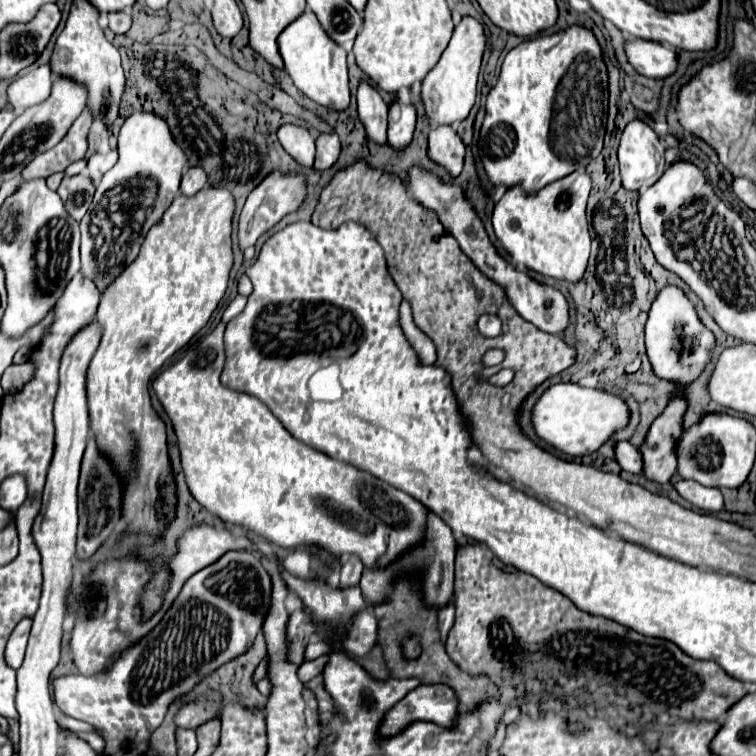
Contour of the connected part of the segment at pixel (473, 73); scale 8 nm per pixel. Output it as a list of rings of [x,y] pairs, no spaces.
[[[465,16],[453,32],[453,38],[445,52],[441,54],[439,62],[433,66],[433,70],[425,76],[423,80],[423,104],[429,120],[437,126],[441,124],[457,124],[467,118],[471,112],[475,98],[477,98],[477,78],[479,78],[479,68],[481,68],[481,58],[487,46],[487,36],[485,36],[485,24]]]

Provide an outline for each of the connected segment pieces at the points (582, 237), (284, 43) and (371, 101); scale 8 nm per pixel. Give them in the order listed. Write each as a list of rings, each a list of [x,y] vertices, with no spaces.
[[[575,170],[531,194],[525,194],[519,184],[511,186],[493,210],[493,228],[499,246],[511,256],[511,262],[521,268],[525,266],[539,274],[579,282],[591,250],[591,234],[585,214],[589,192],[591,176],[585,170]]]
[[[305,10],[295,18],[277,38],[281,58],[285,62],[287,74],[293,78],[295,86],[321,106],[341,110],[349,106],[349,76],[347,76],[347,52],[335,44],[327,32],[321,28],[315,12]]]
[[[361,80],[357,90],[357,104],[359,104],[359,118],[365,122],[371,140],[379,144],[387,142],[387,104],[383,102],[379,90],[371,86],[367,80]]]

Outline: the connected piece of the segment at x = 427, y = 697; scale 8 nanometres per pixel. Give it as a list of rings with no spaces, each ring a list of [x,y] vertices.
[[[419,686],[411,690],[403,700],[399,700],[383,718],[379,726],[381,738],[397,736],[411,722],[435,722],[435,724],[451,724],[457,716],[457,696],[449,686]]]

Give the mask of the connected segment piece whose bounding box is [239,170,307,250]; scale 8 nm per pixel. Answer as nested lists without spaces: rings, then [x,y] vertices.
[[[271,172],[267,174],[259,186],[249,194],[241,218],[239,218],[239,246],[245,250],[247,246],[253,246],[261,234],[271,230],[291,212],[297,212],[301,204],[307,198],[307,176],[305,174],[285,174],[285,172]]]

